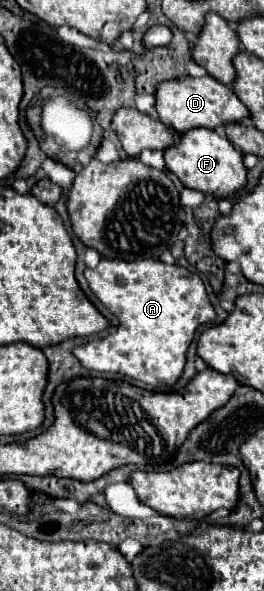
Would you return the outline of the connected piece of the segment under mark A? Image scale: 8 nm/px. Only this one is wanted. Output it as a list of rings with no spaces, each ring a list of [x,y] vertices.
[[[101,259],[95,269],[85,269],[85,277],[89,281],[91,291],[107,305],[115,317],[119,319],[119,327],[115,333],[99,341],[89,341],[73,351],[73,355],[81,361],[83,367],[107,373],[121,373],[129,379],[139,379],[153,387],[175,387],[179,377],[185,371],[187,349],[195,337],[195,331],[217,319],[217,313],[207,297],[205,285],[199,275],[191,273],[179,265],[167,265],[163,261],[137,259],[137,261],[121,261],[121,259]]]

